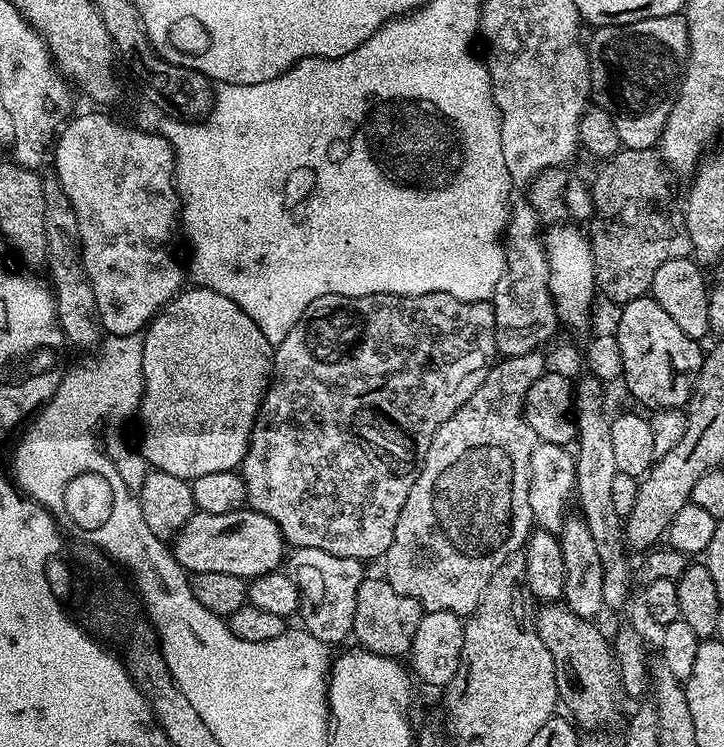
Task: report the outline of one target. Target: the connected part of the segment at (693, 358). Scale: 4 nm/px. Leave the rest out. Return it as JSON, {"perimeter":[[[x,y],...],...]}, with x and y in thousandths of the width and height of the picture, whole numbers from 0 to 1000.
{"perimeter":[[[899,395],[876,399],[855,414],[856,430],[848,438],[854,469],[859,474],[855,497],[862,497],[862,514],[867,525],[895,549],[909,546],[945,546],[956,534],[961,507],[972,489],[974,467],[954,455],[935,436],[925,420],[909,410]]]}

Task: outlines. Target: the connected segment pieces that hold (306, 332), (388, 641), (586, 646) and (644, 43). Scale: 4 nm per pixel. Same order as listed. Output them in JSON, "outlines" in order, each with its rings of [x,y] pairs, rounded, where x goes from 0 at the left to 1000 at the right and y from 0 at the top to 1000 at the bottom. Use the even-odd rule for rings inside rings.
{"outlines":[[[[595,391],[581,396],[550,394],[506,394],[504,396],[446,396],[428,410],[406,431],[401,447],[378,466],[378,507],[359,539],[354,569],[343,589],[343,601],[329,628],[337,647],[337,668],[341,679],[356,688],[367,688],[387,707],[394,724],[405,735],[432,734],[450,736],[450,742],[467,742],[467,747],[489,747],[499,752],[523,751],[544,726],[544,704],[550,688],[566,661],[566,651],[575,644],[575,633],[584,617],[597,584],[666,517],[675,493],[686,475],[684,461],[684,423],[673,402],[644,404],[622,394]]],[[[504,774],[494,784],[489,806],[486,851],[496,866],[507,867],[517,876],[558,881],[572,859],[572,843],[577,843],[581,823],[580,809],[572,806],[572,801],[561,801],[561,795],[550,795],[550,790],[544,790],[535,776]]],[[[757,806],[746,821],[739,821],[738,834],[743,843],[743,854],[760,870],[760,881],[765,881],[765,902],[768,904],[768,930],[772,941],[785,946],[783,957],[802,976],[834,977],[856,959],[856,900],[851,894],[847,863],[827,846],[819,831],[807,830],[786,817],[778,806]]],[[[939,19],[892,24],[874,32],[825,36],[819,43],[823,44],[809,63],[822,138],[843,153],[860,197],[905,199],[939,123],[939,103],[950,84],[949,25]]]]}

